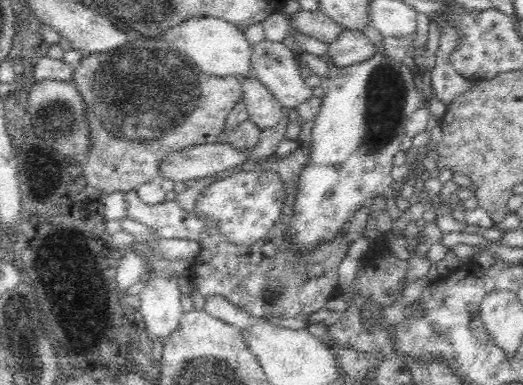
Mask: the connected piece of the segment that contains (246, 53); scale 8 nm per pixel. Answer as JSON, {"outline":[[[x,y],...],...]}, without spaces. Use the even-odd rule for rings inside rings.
{"outline":[[[194,17],[188,19],[188,21],[180,23],[176,27],[170,27],[170,30],[164,33],[164,39],[166,39],[166,43],[170,47],[186,55],[202,73],[215,75],[216,77],[234,75],[241,79],[252,74],[253,45],[245,38],[243,30],[223,19],[216,17]]]}

